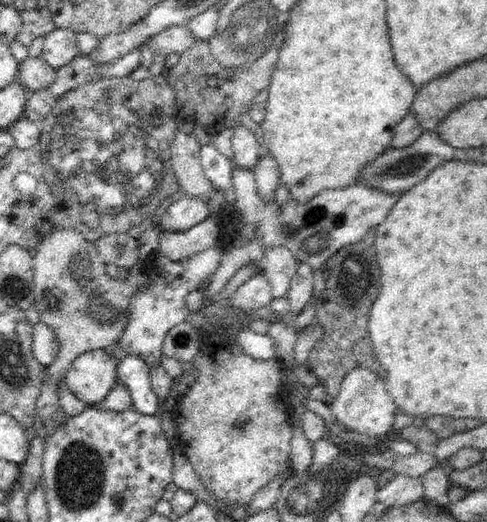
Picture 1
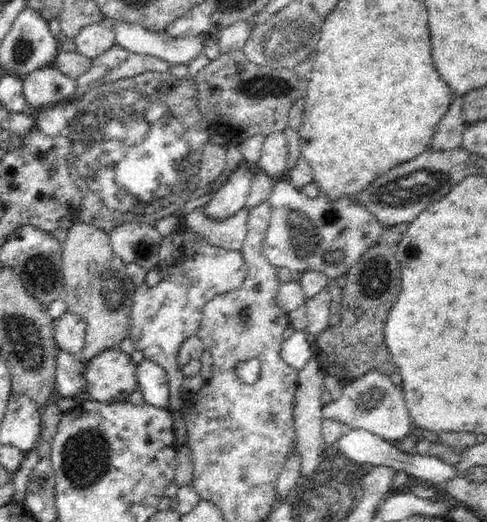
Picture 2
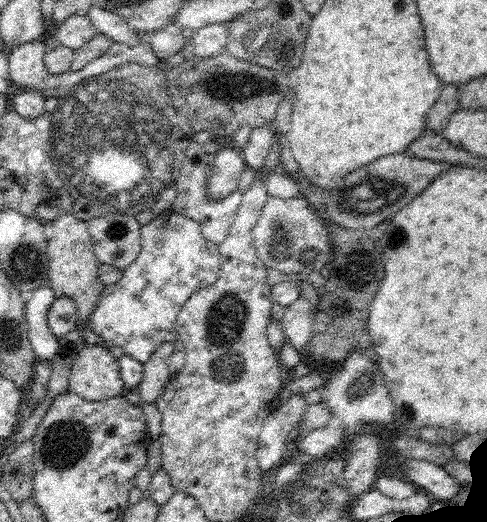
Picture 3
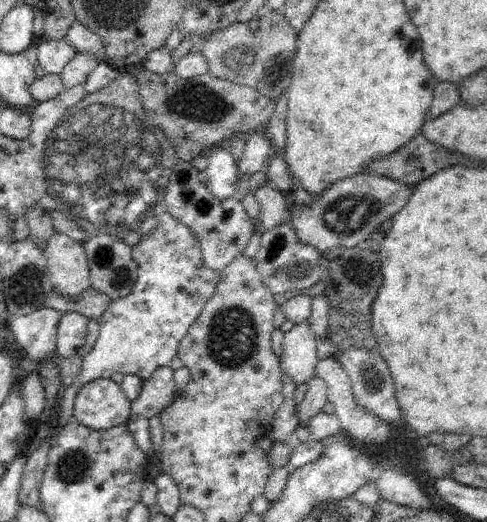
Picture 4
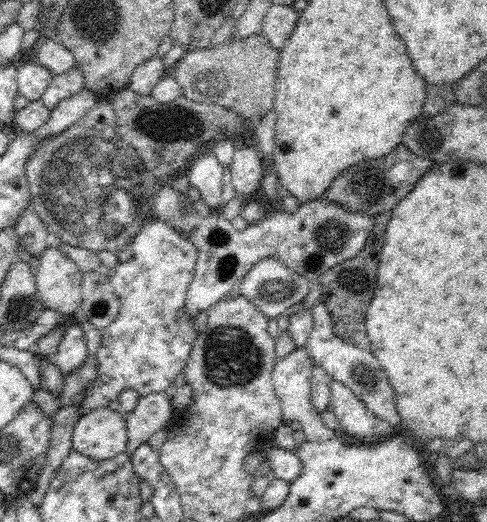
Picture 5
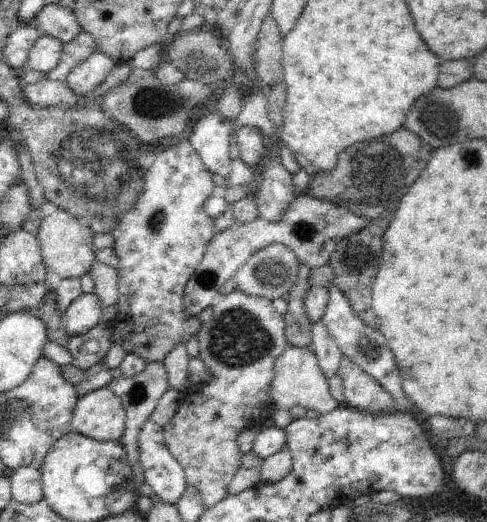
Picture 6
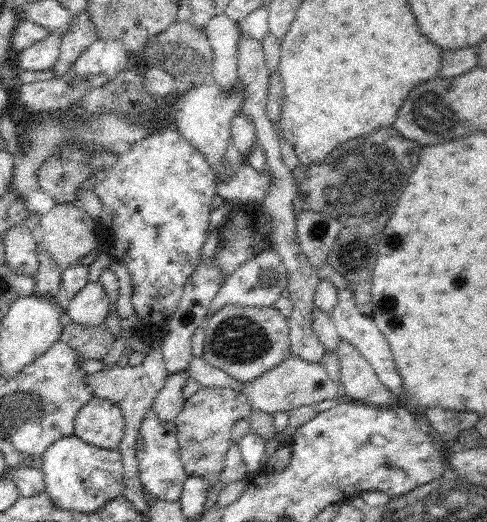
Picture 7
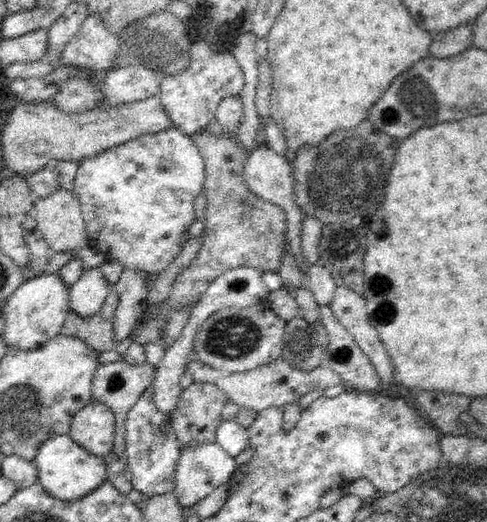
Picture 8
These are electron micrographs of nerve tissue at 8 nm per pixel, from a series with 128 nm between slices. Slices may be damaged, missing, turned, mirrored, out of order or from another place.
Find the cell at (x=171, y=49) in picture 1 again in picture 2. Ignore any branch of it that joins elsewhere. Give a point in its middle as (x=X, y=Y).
(x=182, y=51)

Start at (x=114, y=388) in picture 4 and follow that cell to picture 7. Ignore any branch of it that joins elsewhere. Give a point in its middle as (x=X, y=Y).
(x=100, y=423)

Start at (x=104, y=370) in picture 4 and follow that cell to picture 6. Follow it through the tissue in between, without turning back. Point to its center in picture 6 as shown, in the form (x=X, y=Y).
(x=161, y=237)

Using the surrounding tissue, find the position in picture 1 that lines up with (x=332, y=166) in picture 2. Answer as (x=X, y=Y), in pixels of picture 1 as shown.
(x=302, y=156)

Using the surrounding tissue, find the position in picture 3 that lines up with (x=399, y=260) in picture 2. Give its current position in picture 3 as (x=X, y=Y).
(x=380, y=260)

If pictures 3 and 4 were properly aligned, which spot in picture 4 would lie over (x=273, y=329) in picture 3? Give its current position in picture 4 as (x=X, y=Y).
(x=274, y=346)

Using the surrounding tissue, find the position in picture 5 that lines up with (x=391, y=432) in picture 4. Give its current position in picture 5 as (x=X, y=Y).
(x=389, y=448)

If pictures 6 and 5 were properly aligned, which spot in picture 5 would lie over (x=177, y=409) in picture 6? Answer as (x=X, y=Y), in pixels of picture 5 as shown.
(x=175, y=432)

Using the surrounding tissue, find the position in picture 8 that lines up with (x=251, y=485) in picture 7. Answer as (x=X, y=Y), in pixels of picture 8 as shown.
(x=245, y=479)

